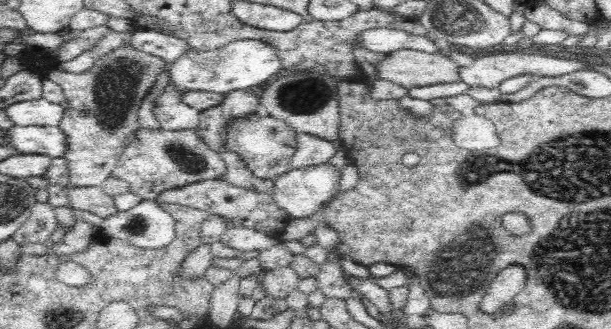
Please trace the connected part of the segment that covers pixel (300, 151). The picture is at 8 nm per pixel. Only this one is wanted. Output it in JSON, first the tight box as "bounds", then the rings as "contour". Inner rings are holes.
{"bounds":[289,134,338,170],"contour":[[[297,134],[297,151],[289,168],[295,170],[328,163],[338,150],[338,143],[310,134]]]}

